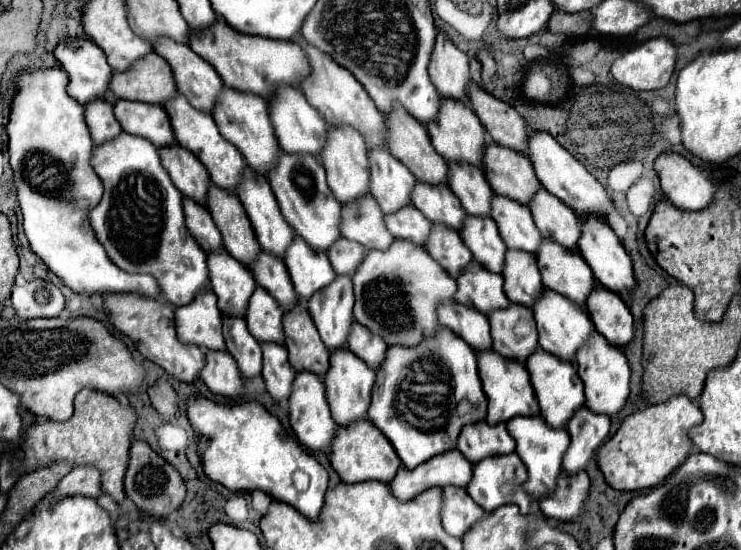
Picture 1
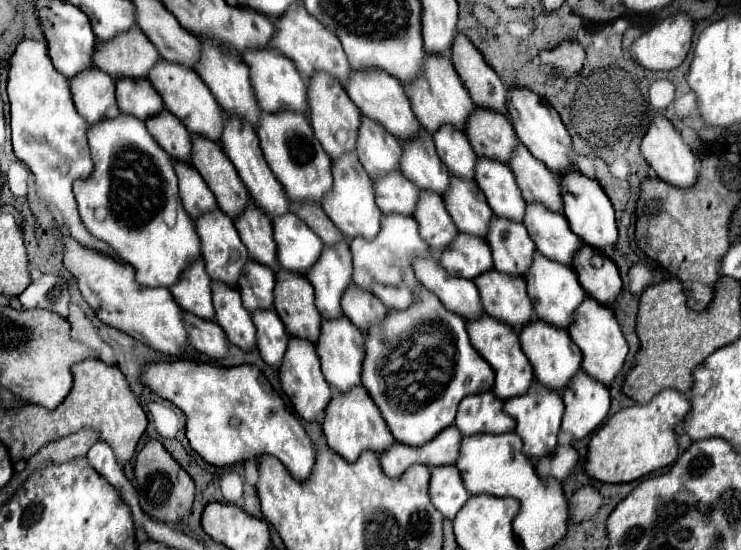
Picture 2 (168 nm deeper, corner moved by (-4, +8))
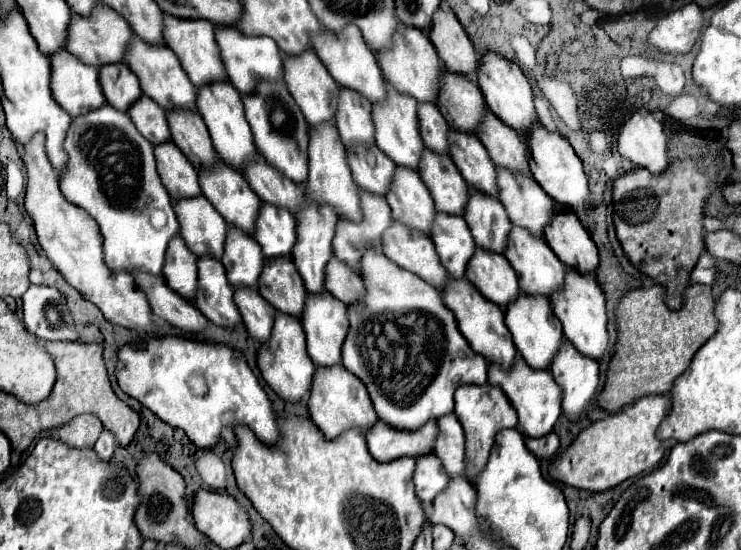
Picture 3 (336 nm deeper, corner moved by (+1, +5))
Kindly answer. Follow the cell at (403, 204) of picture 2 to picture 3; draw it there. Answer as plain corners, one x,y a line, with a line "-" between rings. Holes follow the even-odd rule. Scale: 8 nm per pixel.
376,145
364,153
356,153
356,157
348,153
348,163
360,189
378,197
386,197
394,179
396,165
392,165
392,161
388,161
388,157
384,157

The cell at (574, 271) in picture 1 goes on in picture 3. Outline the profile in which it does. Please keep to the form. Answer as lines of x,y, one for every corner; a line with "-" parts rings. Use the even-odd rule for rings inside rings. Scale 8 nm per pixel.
500,173
500,203
506,207
508,217
514,225
528,229
534,237
544,239
544,231
554,219
554,201
544,193
544,189
534,179
516,181
516,177
508,177
508,173

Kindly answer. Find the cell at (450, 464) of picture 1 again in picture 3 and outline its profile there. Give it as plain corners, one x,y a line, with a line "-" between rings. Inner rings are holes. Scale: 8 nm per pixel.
382,421
376,423
376,429
366,433
366,443
370,455
378,463
388,463
400,457
422,457
434,451
434,443
438,439
438,425
430,421
420,433
400,433
398,429
388,429

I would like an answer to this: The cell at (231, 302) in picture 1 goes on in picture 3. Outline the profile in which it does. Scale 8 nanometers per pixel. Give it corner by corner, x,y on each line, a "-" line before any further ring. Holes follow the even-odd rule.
198,197
196,201
178,201
174,209
180,221
180,235
188,249
196,257
220,261
224,255
228,223
212,209
212,203
206,197

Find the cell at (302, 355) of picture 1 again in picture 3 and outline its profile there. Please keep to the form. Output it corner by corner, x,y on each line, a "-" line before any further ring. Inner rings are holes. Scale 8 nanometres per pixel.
280,257
280,261
266,259
264,273
260,277
260,295
280,313
302,319
306,305
306,289
302,277
296,273
290,257

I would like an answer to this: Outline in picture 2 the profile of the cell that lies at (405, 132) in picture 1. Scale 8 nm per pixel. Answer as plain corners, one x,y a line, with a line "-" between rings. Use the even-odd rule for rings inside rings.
353,70
353,78
349,78
349,86
345,86
345,92
357,104
361,114
383,124
387,132
393,134
395,138
413,138
421,130
419,120
415,118
411,104
405,96
403,84
397,82
397,78
393,78
391,74
385,74
385,70
373,70
373,72

